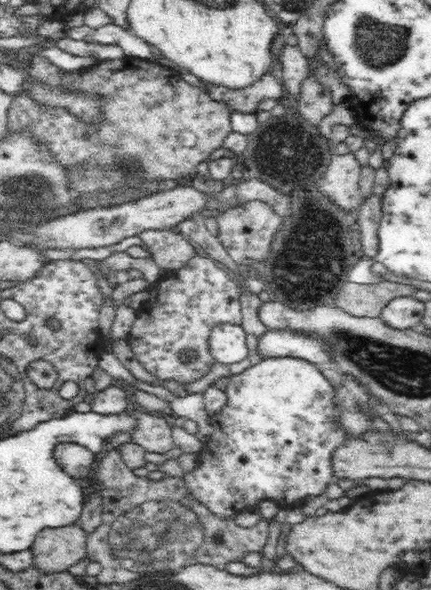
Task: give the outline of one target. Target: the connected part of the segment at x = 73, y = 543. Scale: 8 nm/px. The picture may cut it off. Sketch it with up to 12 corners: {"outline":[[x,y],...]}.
{"outline":[[77,522],[40,532],[34,566],[64,572],[87,557]]}

